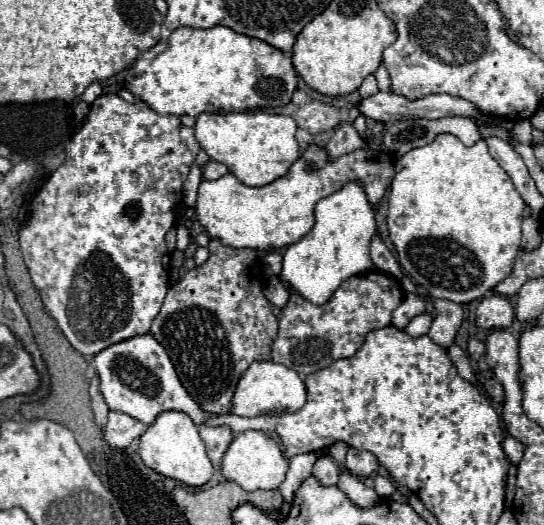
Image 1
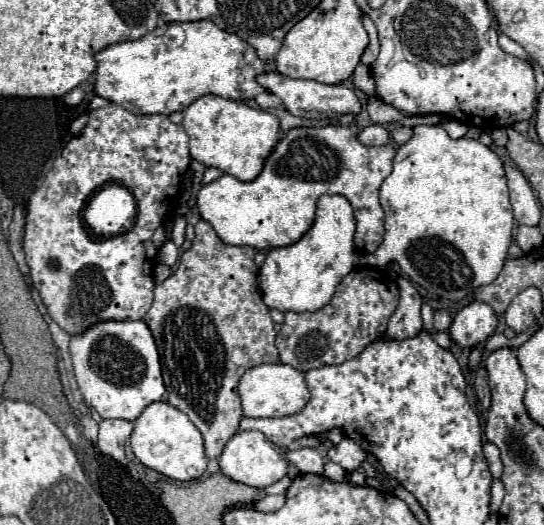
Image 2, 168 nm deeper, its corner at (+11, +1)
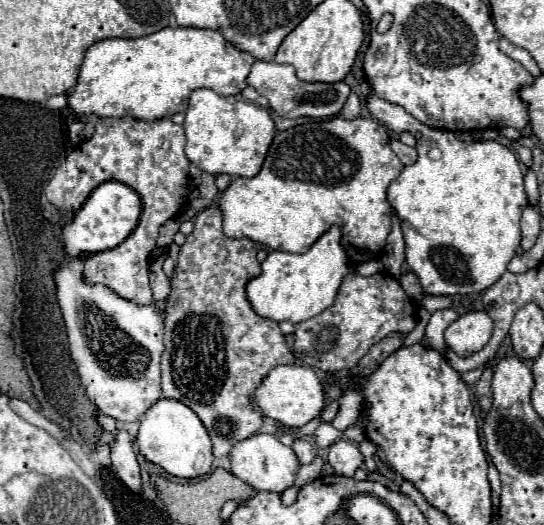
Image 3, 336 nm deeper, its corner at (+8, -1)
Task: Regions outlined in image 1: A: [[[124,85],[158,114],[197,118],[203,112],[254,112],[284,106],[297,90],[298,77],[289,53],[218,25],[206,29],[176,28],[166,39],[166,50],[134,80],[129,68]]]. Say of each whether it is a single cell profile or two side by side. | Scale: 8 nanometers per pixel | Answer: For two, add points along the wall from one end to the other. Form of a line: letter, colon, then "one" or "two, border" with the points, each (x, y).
A: one

